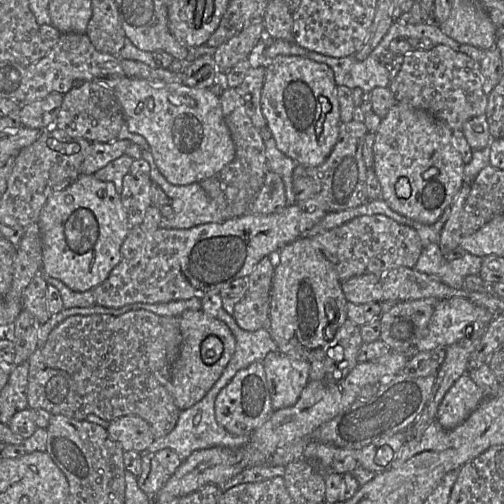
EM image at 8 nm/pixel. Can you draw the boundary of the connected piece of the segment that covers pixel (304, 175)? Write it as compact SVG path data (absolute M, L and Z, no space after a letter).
M351 120L339 125L337 142L326 160L319 166L297 165L292 173L295 204L306 211L316 209L326 213L344 211L368 202L366 173L362 149L368 131L363 122Z

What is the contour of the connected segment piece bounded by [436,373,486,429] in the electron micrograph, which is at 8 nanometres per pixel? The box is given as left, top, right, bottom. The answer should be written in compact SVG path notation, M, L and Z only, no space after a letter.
M464 373L443 397L436 421L445 429L454 429L470 416L485 397L468 373Z

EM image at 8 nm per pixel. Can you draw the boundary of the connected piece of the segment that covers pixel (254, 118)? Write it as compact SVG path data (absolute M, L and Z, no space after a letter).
M256 62L249 69L242 83L235 88L244 102L247 115L257 129L267 125L261 109L261 92L264 80L264 64Z

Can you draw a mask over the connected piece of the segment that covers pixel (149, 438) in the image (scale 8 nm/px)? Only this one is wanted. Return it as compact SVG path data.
M126 415L110 422L107 428L111 438L117 441L124 451L146 452L155 441L151 425L137 415Z

